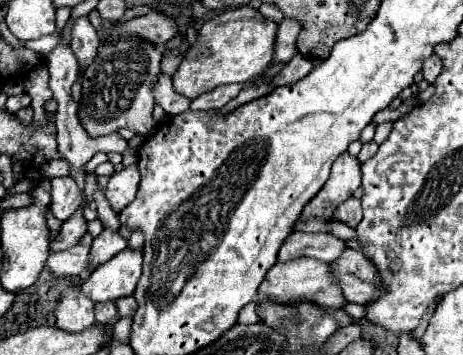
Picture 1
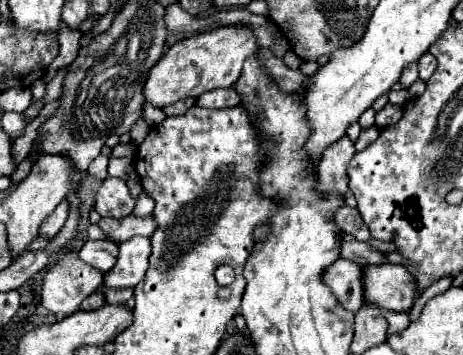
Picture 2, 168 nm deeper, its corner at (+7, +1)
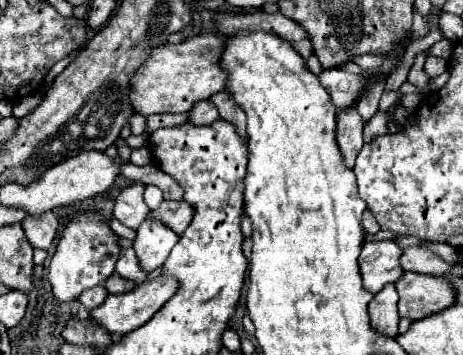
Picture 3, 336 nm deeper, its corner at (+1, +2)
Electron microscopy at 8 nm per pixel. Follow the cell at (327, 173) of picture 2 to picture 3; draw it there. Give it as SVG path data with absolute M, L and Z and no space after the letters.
M356 108L340 110L336 138L342 150L342 156L350 168L354 166L354 160L362 148L362 128L364 128L364 120Z

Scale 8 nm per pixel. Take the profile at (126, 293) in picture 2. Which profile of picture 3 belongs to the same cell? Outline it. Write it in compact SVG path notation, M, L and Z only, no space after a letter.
M114 272L108 280L106 280L106 290L110 292L110 294L124 294L124 292L130 292L136 284L134 282L130 282L130 280L126 280L126 278L122 278L118 272Z

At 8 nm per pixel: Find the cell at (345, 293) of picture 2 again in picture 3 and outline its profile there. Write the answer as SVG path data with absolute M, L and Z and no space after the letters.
M374 240L364 244L358 262L366 290L376 294L388 282L396 282L398 278L402 278L402 250L404 248L400 248L394 240Z

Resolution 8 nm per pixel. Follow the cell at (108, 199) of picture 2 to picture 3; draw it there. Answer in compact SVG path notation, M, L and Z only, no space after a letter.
M132 184L126 190L122 190L116 198L114 218L120 220L124 226L136 230L150 212L142 194L144 194L144 184Z

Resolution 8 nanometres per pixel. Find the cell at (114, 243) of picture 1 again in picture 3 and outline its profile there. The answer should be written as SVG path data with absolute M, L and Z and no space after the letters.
M164 200L160 204L160 208L154 210L150 216L156 220L162 220L176 234L182 234L182 230L186 230L186 226L190 224L190 218L194 216L194 208L184 200L180 200L180 202Z

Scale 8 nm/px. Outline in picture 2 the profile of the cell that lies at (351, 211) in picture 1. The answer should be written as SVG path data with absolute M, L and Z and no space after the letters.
M342 205L336 209L334 213L334 221L336 221L336 227L342 231L342 233L350 233L354 239L360 239L360 241L367 242L370 239L370 235L366 233L366 223L362 221L360 213L348 205Z

